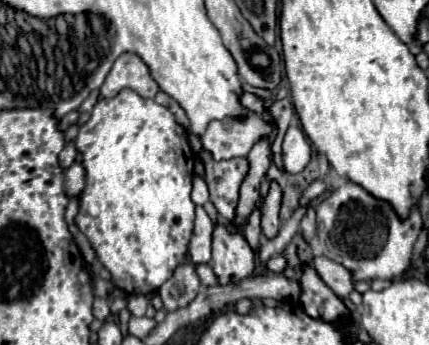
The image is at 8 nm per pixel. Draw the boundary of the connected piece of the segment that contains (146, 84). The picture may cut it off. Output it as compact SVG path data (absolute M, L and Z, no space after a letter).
M121 54L117 58L105 84L101 86L101 96L113 98L123 88L131 88L143 98L155 98L159 92L159 86L151 78L147 64L137 54Z

